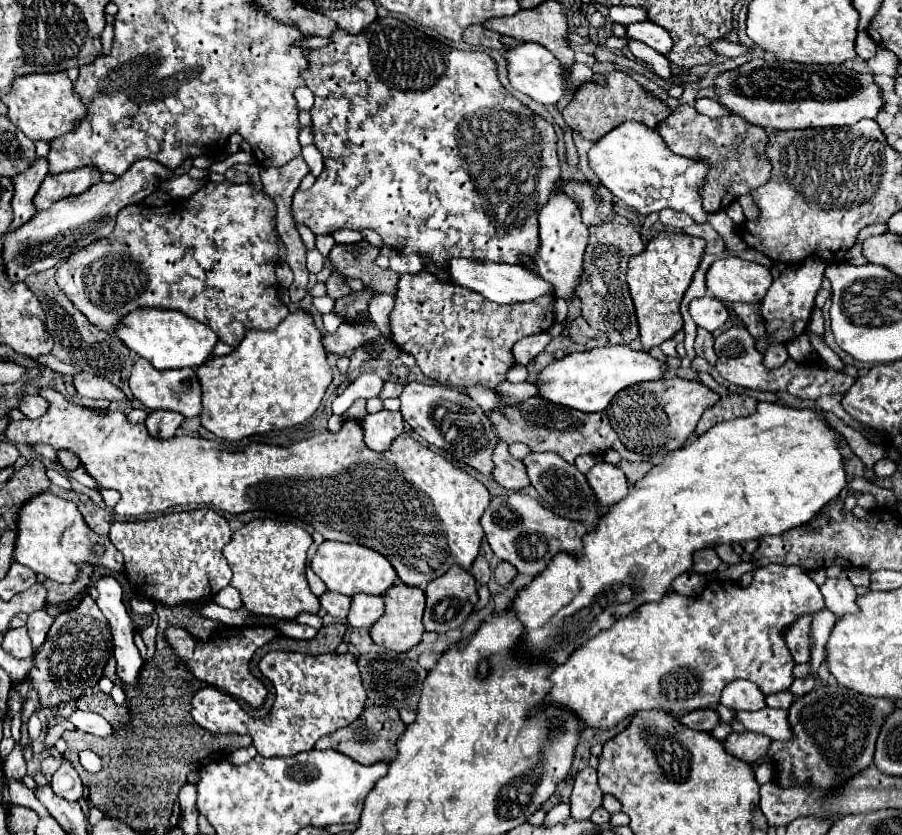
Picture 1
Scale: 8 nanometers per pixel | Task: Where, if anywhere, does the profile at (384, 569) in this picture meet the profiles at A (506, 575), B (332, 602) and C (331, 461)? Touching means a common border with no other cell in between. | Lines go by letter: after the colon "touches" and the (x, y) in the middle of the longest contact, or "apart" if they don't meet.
A: apart
B: touches (339, 593)
C: touches (371, 549)

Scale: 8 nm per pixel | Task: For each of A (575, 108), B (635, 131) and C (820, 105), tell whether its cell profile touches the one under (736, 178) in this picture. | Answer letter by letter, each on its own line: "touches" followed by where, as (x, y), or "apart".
A: touches (664, 119)
B: touches (691, 159)
C: touches (748, 121)

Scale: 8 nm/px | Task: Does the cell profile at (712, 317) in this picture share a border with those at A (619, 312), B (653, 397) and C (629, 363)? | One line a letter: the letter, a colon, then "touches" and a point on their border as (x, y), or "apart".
A: apart
B: apart
C: apart

